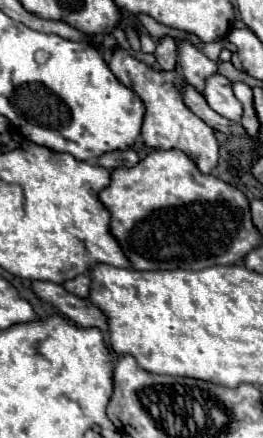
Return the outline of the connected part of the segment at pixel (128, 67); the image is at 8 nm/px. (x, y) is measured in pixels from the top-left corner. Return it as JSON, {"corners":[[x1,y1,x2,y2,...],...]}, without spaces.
{"corners":[[115,50,113,58,109,62,111,72,115,78,131,88,143,102,145,106,145,118,141,126,141,138,147,148,159,148,159,150,181,150,185,152,203,174,209,174,217,166,219,158,219,144,213,136,213,128,209,128,203,120,199,120,193,112,187,112,187,106,183,104,179,90,175,88,177,84,177,74,175,72,161,72,155,70,137,58,133,58,127,50]]}

